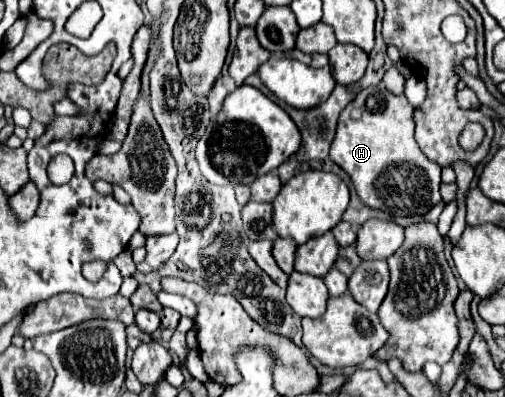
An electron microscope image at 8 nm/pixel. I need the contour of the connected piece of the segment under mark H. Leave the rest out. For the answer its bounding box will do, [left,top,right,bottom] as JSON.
[330,86,442,216]

